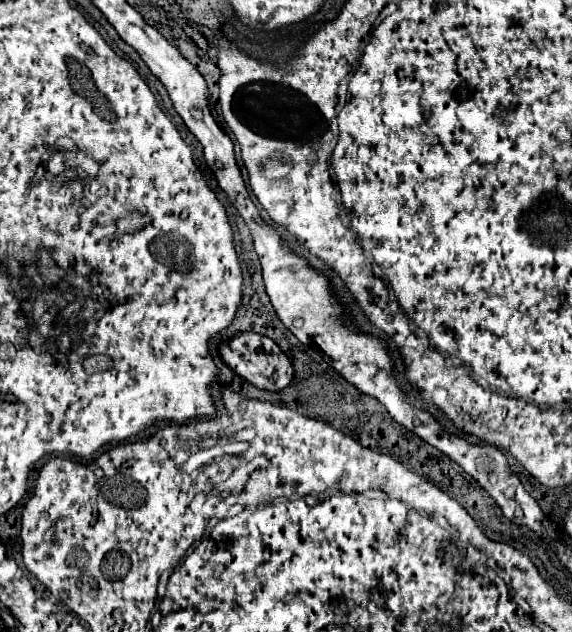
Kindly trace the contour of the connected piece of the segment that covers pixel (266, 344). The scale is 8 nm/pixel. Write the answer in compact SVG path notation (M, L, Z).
M240 333L230 343L220 345L220 355L228 367L232 367L240 377L252 383L258 389L266 391L282 391L294 379L294 367L286 353L268 337L258 333Z

